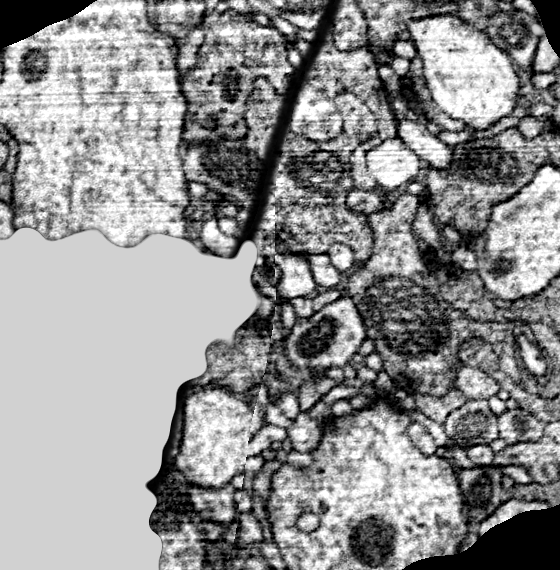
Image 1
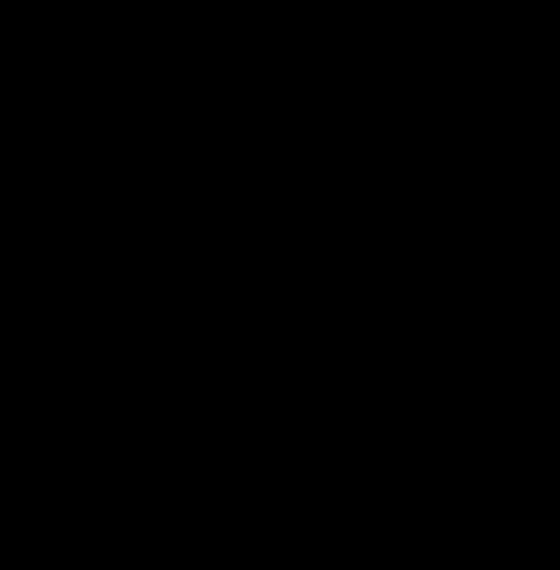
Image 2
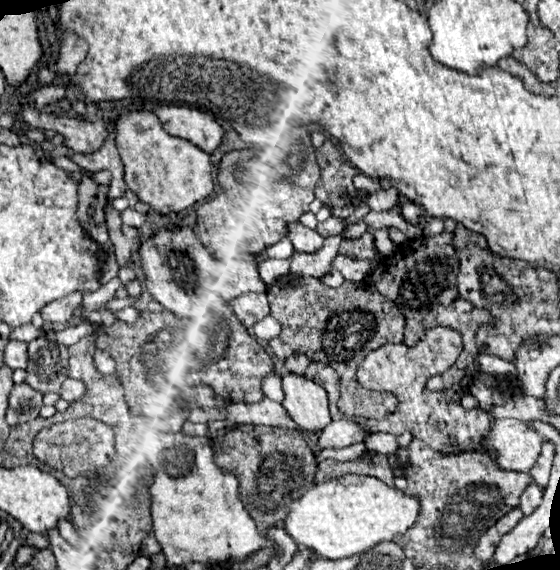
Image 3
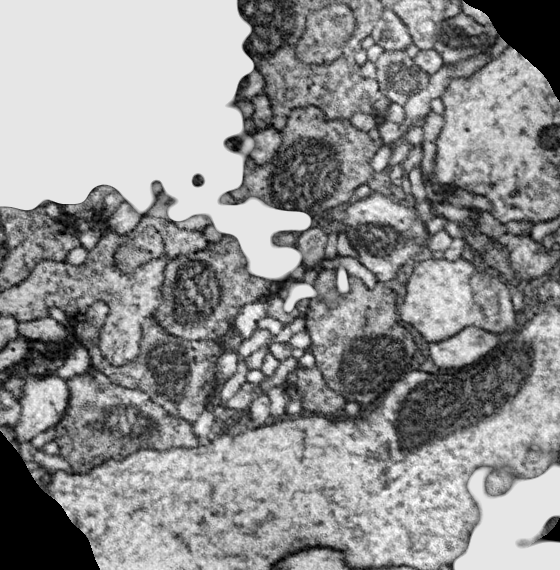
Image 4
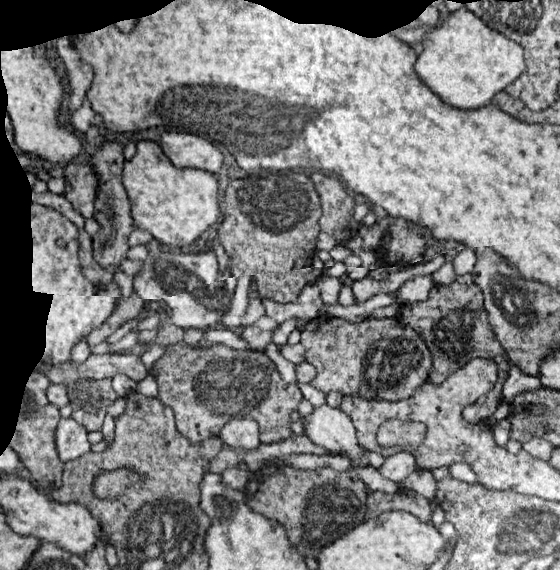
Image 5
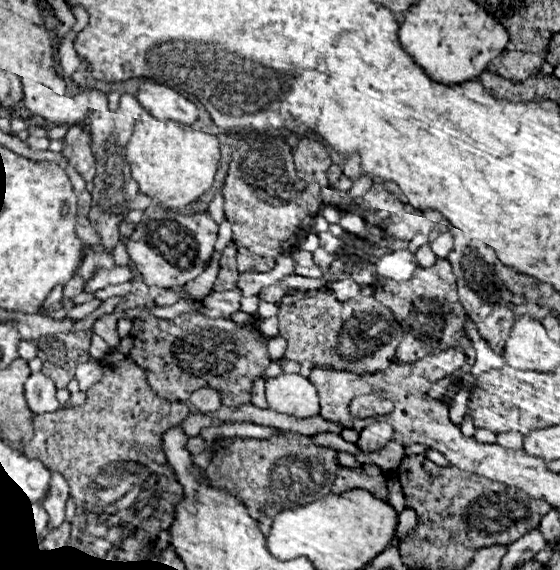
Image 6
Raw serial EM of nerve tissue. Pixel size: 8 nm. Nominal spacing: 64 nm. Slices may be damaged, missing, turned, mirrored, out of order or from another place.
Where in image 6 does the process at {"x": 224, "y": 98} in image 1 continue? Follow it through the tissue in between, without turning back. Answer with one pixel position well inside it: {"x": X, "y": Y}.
{"x": 486, "y": 287}

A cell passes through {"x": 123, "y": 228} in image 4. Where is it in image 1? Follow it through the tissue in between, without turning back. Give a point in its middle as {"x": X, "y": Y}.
{"x": 428, "y": 146}

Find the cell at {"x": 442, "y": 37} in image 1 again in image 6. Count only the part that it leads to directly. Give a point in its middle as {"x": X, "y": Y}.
{"x": 341, "y": 535}

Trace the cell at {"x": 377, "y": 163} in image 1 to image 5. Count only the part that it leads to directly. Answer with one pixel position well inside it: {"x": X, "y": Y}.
{"x": 332, "y": 428}

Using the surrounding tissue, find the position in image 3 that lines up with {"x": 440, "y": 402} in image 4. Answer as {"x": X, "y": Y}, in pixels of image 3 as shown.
{"x": 239, "y": 98}

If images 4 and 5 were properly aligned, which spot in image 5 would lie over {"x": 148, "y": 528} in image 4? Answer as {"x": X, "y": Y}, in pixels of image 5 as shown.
{"x": 554, "y": 216}

